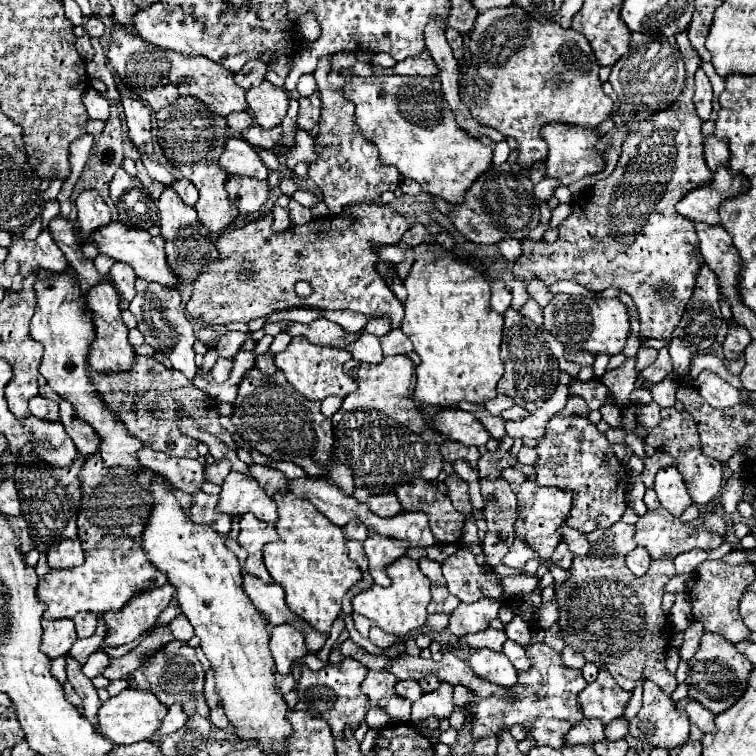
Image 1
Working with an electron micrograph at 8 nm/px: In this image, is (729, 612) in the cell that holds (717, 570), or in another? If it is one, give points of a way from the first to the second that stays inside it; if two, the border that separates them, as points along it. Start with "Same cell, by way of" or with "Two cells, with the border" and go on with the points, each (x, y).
Same cell, by way of (726, 591)

